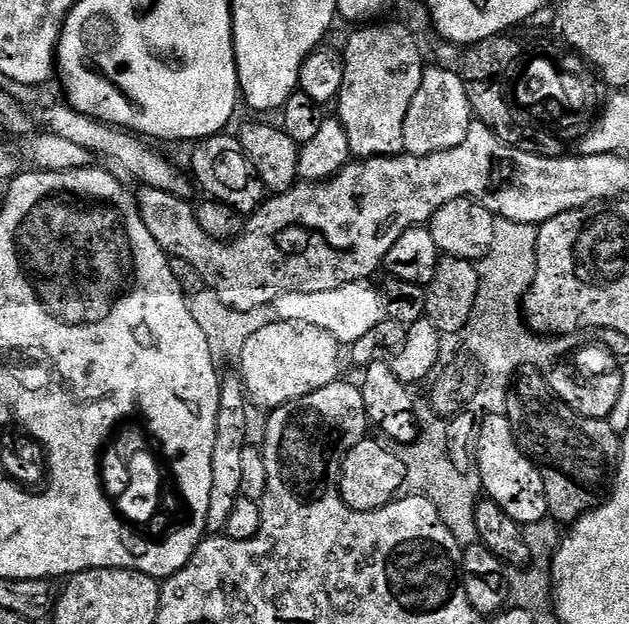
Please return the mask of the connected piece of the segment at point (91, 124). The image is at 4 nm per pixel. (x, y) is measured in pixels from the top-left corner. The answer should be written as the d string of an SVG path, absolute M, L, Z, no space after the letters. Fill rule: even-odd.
M67 101L52 102L41 112L38 122L47 133L70 140L79 147L92 151L93 155L109 158L117 162L134 181L140 182L141 187L149 186L158 188L158 192L170 192L174 196L188 200L193 196L194 186L187 177L180 175L180 170L164 155L155 150L155 145L149 144L143 137L129 131L122 130L118 126L111 126L108 122L97 122L96 119L78 113L72 109ZM44 125L44 126L42 126ZM148 145L148 146L147 146ZM188 182L189 183L188 183Z

